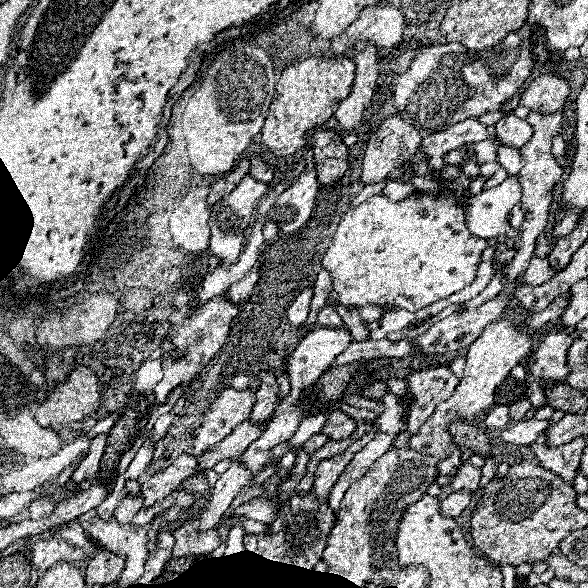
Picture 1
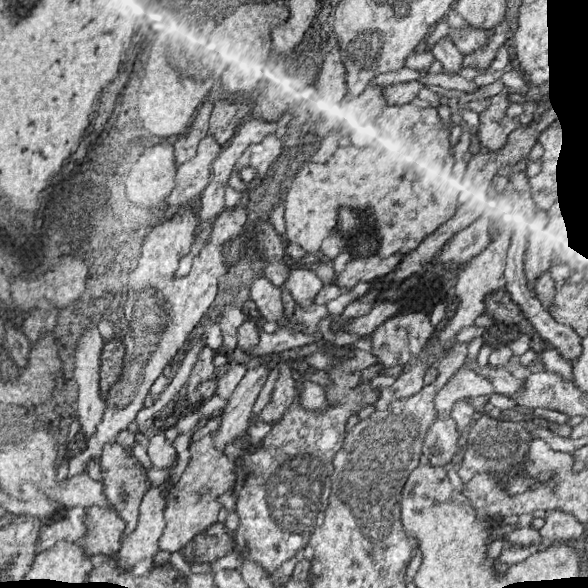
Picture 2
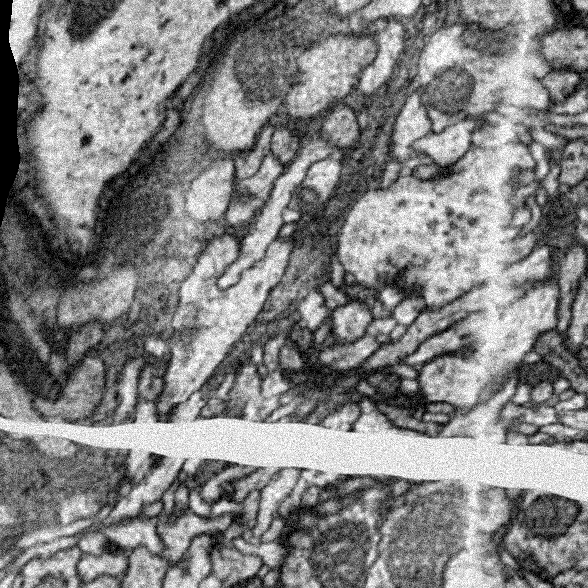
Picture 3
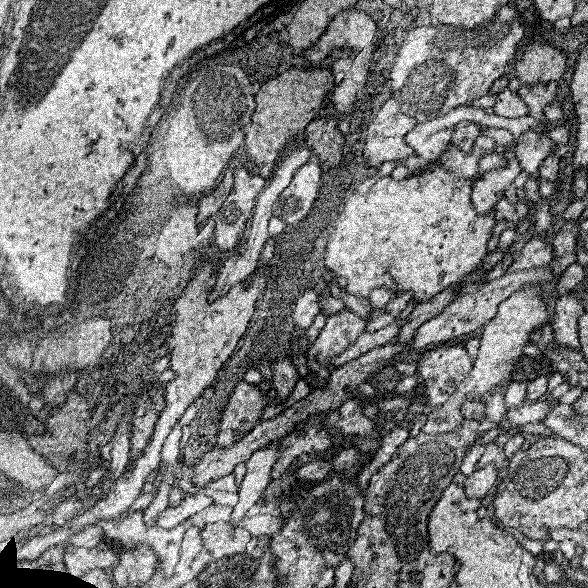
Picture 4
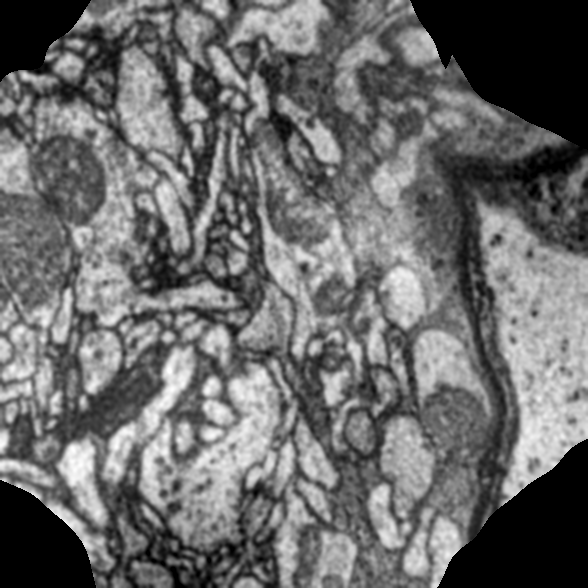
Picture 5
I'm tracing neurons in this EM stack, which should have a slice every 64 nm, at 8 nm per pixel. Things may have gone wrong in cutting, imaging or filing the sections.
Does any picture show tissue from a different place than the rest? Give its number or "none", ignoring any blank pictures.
none

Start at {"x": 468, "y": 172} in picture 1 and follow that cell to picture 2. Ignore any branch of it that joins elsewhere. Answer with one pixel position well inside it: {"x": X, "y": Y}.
{"x": 396, "y": 94}

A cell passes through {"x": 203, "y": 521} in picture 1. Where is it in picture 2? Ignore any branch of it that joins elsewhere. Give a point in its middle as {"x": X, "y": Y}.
{"x": 236, "y": 416}

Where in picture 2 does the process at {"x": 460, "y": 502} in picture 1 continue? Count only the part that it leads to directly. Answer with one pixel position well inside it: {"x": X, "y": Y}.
{"x": 441, "y": 443}

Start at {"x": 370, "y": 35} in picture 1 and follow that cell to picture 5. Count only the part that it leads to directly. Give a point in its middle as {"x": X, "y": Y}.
{"x": 414, "y": 562}

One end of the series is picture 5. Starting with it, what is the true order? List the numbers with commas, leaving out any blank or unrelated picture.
5, 2, 3, 4, 1

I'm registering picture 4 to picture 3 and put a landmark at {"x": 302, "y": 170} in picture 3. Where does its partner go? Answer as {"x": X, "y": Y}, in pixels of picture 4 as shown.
{"x": 284, "y": 177}

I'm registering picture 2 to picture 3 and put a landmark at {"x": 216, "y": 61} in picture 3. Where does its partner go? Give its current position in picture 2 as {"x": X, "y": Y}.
{"x": 145, "y": 51}

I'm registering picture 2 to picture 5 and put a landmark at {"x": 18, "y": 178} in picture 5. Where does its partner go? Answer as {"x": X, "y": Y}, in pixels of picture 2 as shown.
{"x": 337, "y": 525}

